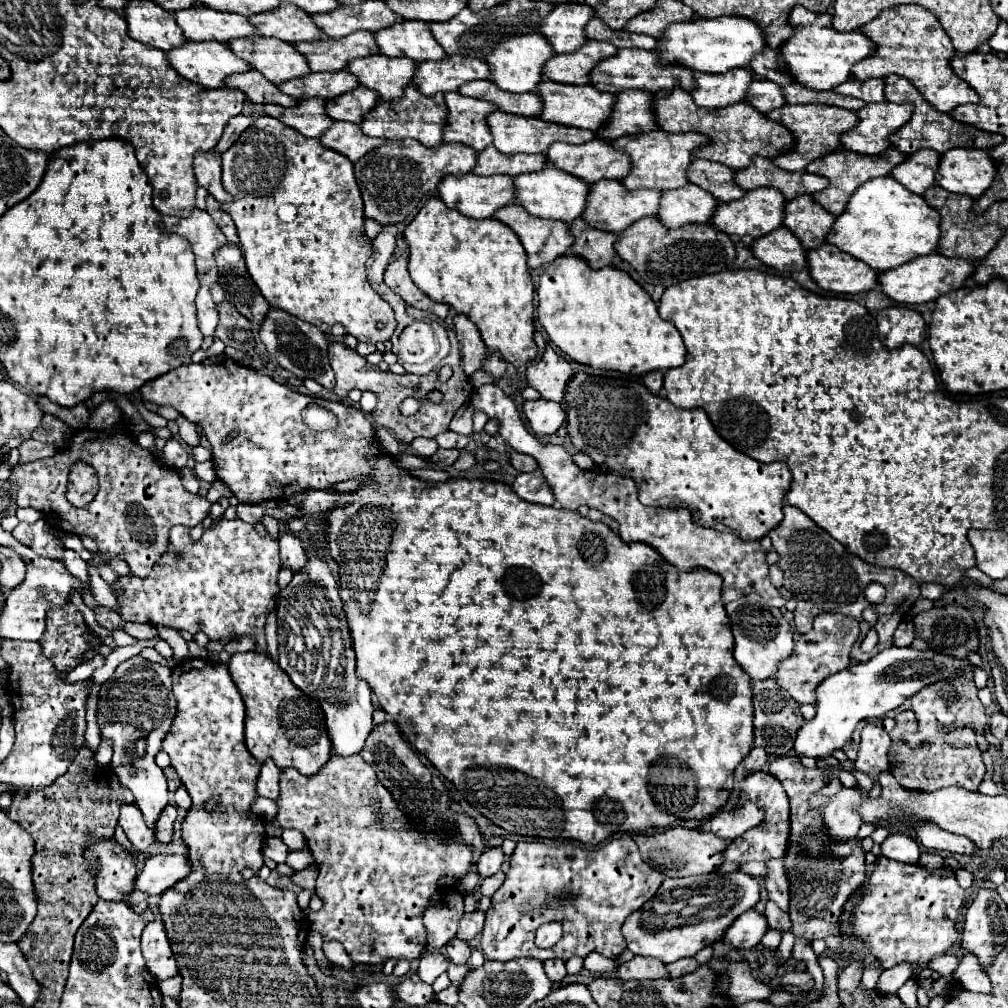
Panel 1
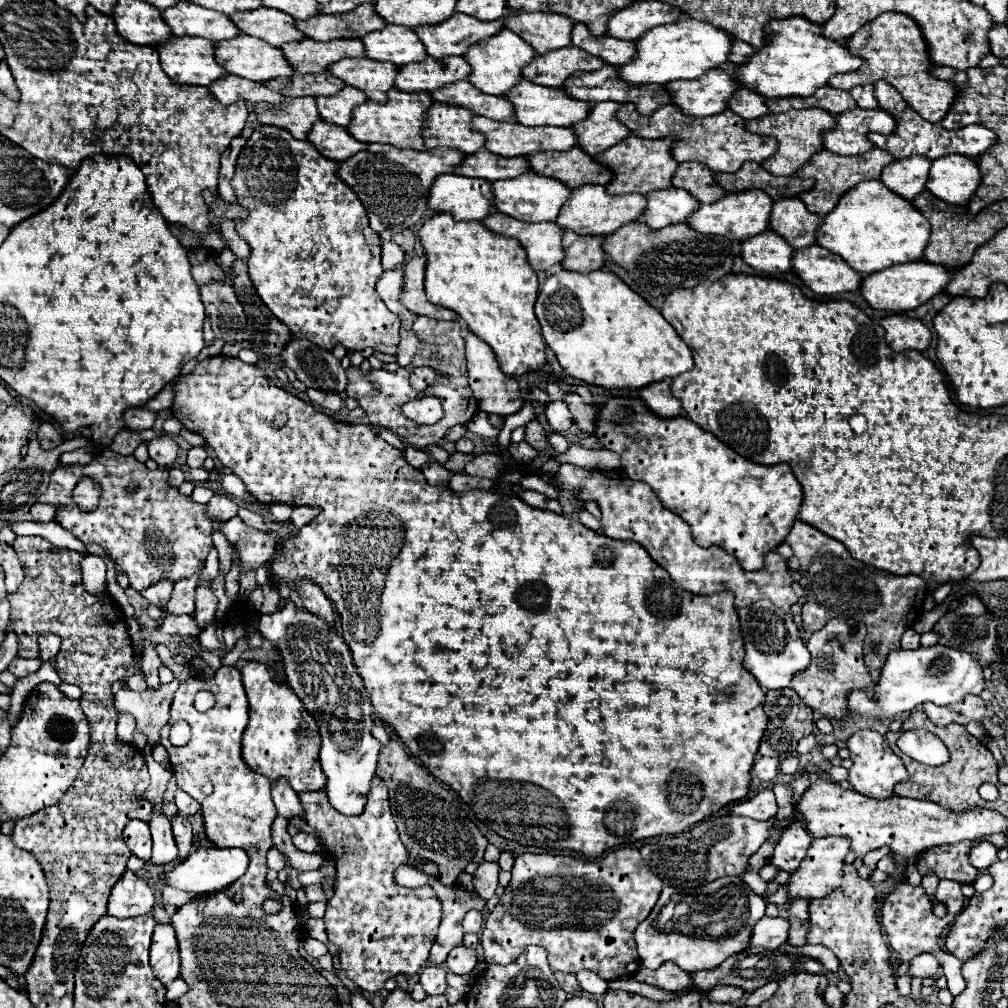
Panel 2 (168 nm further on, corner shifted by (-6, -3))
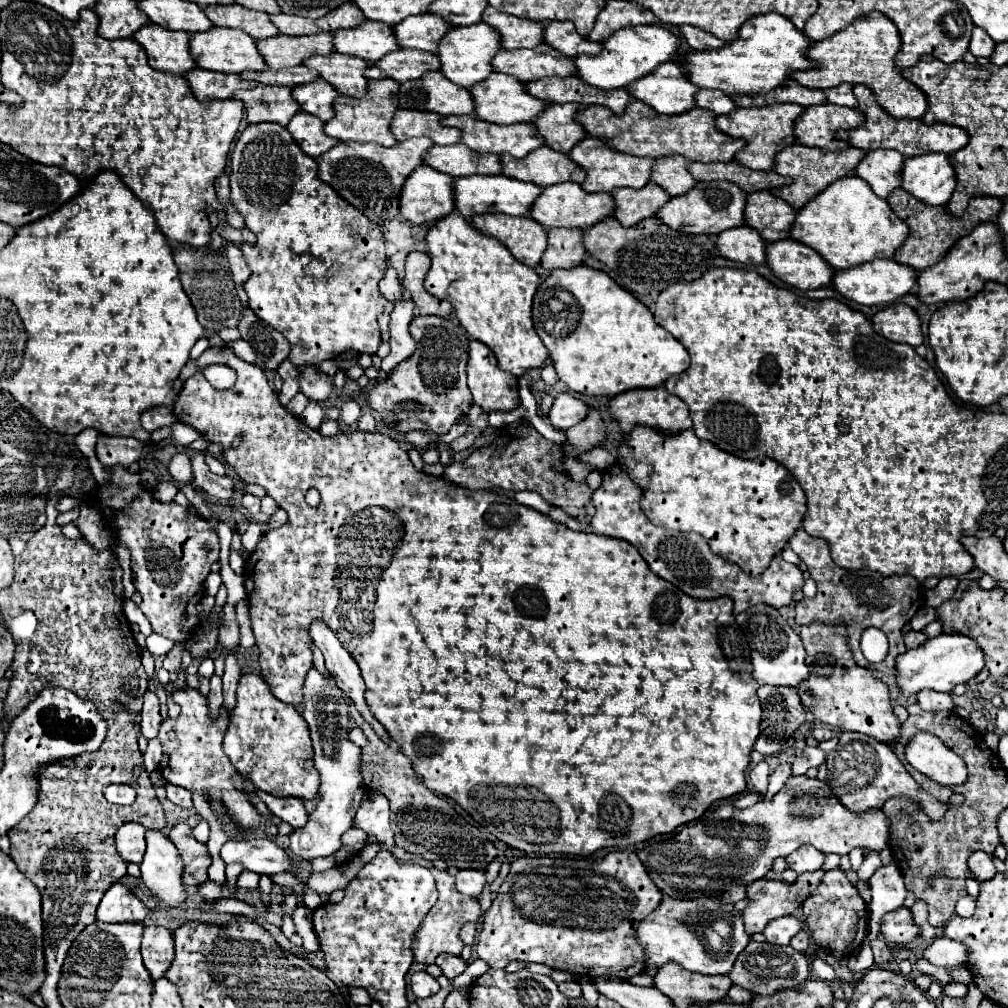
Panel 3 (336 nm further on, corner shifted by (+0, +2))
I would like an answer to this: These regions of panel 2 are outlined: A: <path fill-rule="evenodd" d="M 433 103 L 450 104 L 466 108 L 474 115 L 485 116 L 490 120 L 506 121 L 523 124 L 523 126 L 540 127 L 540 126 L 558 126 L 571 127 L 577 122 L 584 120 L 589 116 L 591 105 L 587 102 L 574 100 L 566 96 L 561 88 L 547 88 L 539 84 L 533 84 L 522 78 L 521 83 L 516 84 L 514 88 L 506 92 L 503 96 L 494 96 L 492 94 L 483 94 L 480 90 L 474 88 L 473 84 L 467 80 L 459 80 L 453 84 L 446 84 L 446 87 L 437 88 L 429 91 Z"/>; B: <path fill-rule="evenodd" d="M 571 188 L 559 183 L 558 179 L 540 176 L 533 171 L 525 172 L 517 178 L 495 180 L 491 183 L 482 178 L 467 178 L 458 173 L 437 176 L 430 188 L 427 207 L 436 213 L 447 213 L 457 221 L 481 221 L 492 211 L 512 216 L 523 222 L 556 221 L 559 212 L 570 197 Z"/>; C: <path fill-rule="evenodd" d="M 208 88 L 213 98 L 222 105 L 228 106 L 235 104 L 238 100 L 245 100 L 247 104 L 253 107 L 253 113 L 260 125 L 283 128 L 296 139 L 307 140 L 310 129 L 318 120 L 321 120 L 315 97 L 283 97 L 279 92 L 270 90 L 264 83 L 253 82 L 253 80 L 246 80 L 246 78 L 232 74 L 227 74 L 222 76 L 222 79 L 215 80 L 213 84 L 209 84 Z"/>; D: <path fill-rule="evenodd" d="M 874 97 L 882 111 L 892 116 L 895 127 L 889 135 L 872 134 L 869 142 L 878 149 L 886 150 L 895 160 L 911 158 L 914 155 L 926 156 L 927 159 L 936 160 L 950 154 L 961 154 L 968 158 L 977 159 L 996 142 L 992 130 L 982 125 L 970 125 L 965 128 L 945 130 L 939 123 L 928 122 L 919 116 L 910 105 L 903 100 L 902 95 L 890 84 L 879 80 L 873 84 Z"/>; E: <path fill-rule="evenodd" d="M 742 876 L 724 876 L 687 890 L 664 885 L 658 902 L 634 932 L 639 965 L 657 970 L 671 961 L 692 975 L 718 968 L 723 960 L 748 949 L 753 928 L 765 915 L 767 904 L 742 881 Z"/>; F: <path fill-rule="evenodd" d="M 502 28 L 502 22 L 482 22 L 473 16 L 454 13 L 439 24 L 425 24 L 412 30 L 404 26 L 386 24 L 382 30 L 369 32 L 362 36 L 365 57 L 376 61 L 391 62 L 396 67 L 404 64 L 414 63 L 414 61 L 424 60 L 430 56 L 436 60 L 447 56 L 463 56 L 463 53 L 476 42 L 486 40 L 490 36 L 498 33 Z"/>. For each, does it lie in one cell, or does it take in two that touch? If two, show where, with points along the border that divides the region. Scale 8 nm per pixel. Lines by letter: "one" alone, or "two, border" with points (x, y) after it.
A: two, border (502, 96), (512, 105), (514, 120)
B: two, border (492, 183), (492, 205), (495, 210)
C: two, border (283, 97), (279, 103), (257, 101), (251, 105)
D: one
E: one
F: two, border (414, 30), (421, 43), (428, 55)

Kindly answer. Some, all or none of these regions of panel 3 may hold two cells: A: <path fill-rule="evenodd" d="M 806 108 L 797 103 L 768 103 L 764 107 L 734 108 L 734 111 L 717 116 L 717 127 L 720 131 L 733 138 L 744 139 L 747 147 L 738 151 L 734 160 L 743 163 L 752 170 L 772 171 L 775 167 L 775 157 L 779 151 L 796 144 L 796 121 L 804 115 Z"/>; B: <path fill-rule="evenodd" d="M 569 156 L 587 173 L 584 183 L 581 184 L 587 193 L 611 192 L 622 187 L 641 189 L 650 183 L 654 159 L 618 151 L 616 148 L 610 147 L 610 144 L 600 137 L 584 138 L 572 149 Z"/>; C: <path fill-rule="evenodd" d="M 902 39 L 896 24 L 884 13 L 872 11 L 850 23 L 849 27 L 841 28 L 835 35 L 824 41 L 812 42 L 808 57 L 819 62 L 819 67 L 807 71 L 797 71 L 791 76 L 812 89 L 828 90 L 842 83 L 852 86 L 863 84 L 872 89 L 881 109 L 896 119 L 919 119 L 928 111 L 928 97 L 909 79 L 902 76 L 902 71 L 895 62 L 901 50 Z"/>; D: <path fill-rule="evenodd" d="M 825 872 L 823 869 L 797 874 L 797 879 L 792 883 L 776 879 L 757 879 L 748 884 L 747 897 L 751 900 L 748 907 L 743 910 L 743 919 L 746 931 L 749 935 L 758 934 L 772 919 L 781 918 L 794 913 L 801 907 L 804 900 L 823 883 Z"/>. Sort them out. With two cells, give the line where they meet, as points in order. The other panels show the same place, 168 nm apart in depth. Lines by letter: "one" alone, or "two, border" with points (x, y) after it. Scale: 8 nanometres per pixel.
A: one
B: one
C: one
D: one

